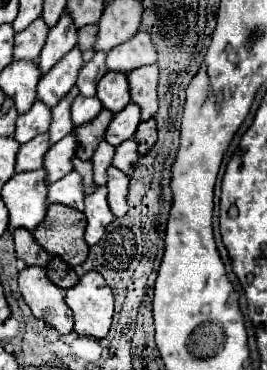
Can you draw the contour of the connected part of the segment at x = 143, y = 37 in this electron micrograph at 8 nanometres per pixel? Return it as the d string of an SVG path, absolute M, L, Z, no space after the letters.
M138 30L138 34L134 38L112 48L106 56L108 70L122 72L122 74L128 74L134 68L148 66L154 62L156 62L156 50L154 50L154 44L146 30Z

